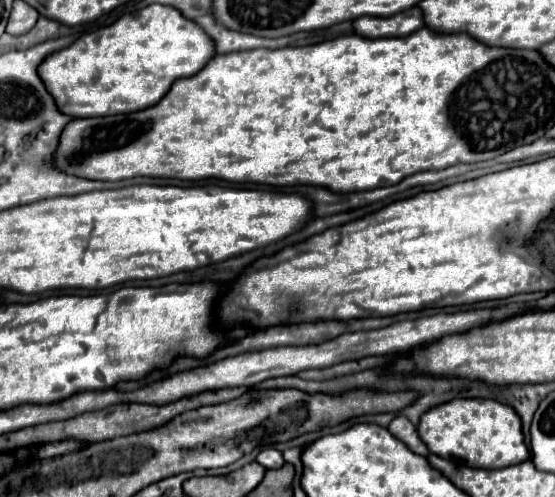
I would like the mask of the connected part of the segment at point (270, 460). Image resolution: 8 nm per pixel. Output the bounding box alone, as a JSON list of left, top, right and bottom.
[257,449,283,469]

